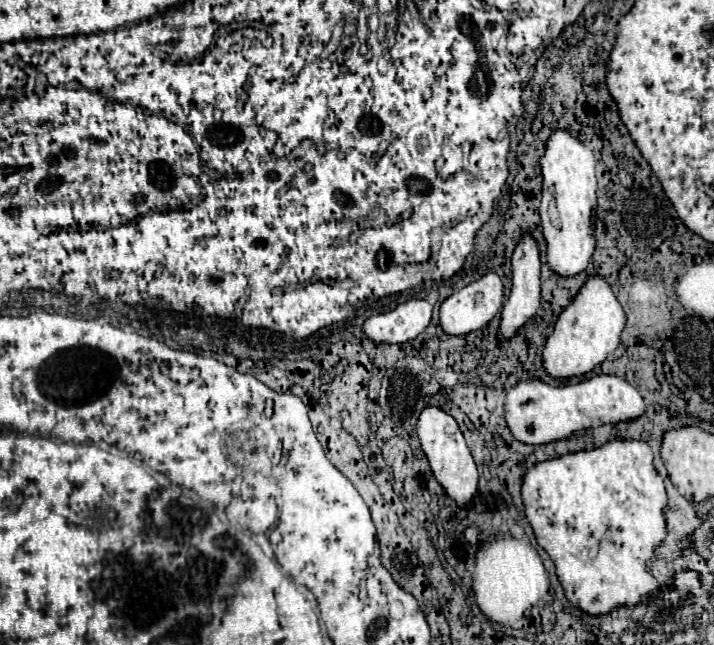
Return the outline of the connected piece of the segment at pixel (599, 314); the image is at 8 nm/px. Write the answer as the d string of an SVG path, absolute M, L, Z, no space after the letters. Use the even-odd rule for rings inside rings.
M590 275L570 305L558 315L552 335L544 347L544 367L552 377L574 377L592 371L620 343L620 333L626 325L626 313L620 307L610 283L604 275Z

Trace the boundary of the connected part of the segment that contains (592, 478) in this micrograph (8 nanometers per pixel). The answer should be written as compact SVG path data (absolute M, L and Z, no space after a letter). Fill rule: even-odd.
M612 439L590 451L574 451L540 461L522 477L522 501L536 541L554 561L556 575L570 603L590 615L604 615L614 607L636 605L650 595L658 595L660 583L646 569L654 547L666 537L666 491L662 477L654 471L648 443Z

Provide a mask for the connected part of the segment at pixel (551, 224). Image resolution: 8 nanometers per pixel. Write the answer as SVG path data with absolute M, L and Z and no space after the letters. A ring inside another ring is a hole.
M554 129L546 141L546 151L540 159L542 167L542 203L540 217L548 243L550 269L560 275L578 275L586 269L594 253L594 211L596 211L596 175L592 151L568 131Z

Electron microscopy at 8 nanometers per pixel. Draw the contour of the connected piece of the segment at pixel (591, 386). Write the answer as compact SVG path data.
M594 375L578 383L550 385L540 379L520 381L506 393L504 419L512 435L522 443L548 443L570 437L576 429L588 429L612 421L628 421L644 413L644 399L638 389L616 375Z

